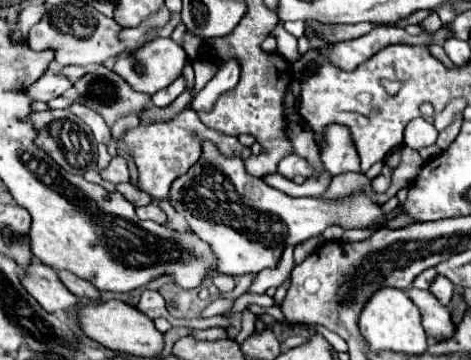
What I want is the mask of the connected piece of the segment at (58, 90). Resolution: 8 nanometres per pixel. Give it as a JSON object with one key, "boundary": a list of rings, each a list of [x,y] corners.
{"boundary":[[[52,62],[52,72],[40,76],[36,82],[32,82],[30,86],[24,88],[24,94],[30,98],[30,100],[40,100],[40,102],[48,102],[56,96],[62,96],[68,88],[72,88],[72,82],[64,76],[58,76],[58,72],[63,67],[56,62]]]}

